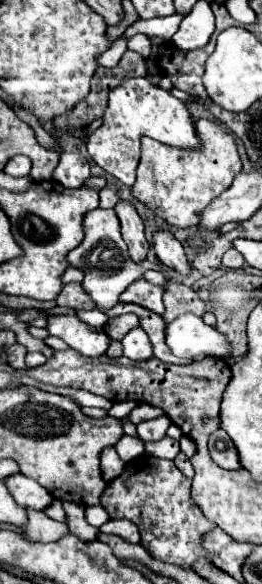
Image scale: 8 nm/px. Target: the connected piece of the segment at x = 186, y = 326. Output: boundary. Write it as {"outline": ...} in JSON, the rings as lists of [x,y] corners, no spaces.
{"outline":[[[191,313],[179,315],[165,327],[165,343],[175,357],[183,359],[195,359],[203,353],[211,353],[213,357],[229,355],[229,343],[225,337]]]}

